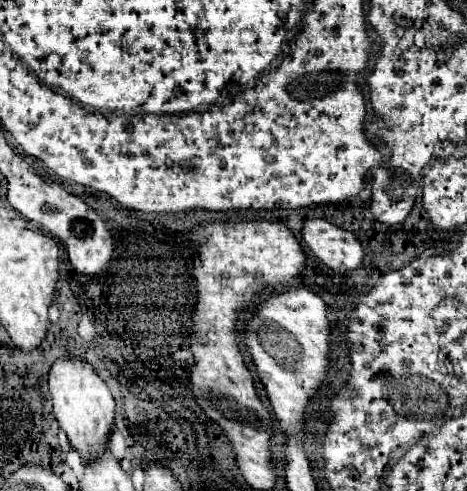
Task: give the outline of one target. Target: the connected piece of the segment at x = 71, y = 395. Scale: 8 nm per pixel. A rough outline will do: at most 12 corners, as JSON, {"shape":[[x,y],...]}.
{"shape":[[77,355],[51,365],[53,413],[83,459],[107,443],[115,401]]}

